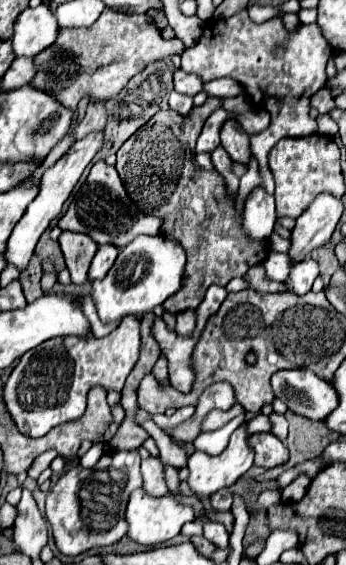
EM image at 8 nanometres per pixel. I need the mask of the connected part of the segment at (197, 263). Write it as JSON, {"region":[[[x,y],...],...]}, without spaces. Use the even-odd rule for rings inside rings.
{"region":[[[210,96],[206,100],[204,106],[194,108],[194,114],[190,114],[190,118],[182,118],[180,114],[174,114],[174,110],[166,110],[166,112],[158,112],[154,118],[150,118],[150,122],[146,126],[142,126],[140,130],[136,130],[132,134],[130,140],[124,142],[124,146],[118,150],[118,162],[116,162],[116,170],[120,174],[120,178],[124,180],[126,192],[128,196],[138,204],[140,210],[144,210],[146,214],[160,214],[160,218],[164,218],[164,232],[168,234],[170,240],[176,240],[182,244],[182,248],[186,250],[188,262],[186,262],[186,282],[182,286],[182,290],[178,294],[174,294],[174,298],[168,298],[162,308],[164,312],[170,314],[180,314],[184,310],[194,310],[208,286],[218,284],[218,286],[226,286],[234,276],[242,276],[248,272],[248,268],[260,264],[266,260],[266,256],[270,254],[270,242],[268,240],[252,240],[244,228],[242,228],[242,212],[236,210],[236,198],[238,194],[230,194],[226,188],[226,182],[216,174],[216,172],[206,172],[202,170],[196,160],[194,160],[194,146],[196,140],[200,136],[200,130],[206,122],[206,118],[220,108],[220,98]]]}

